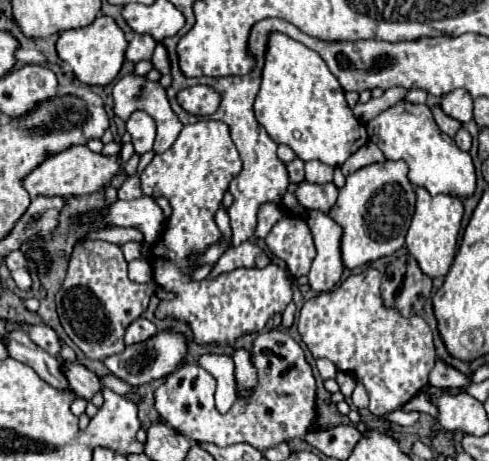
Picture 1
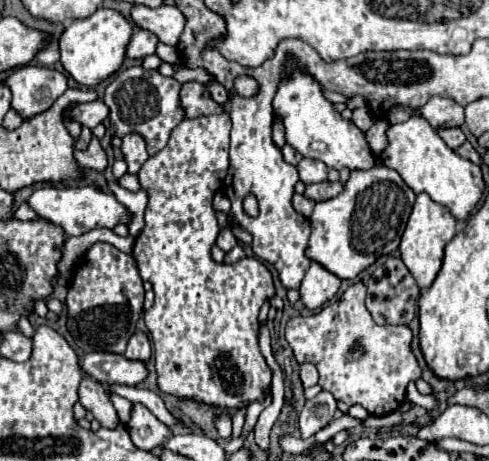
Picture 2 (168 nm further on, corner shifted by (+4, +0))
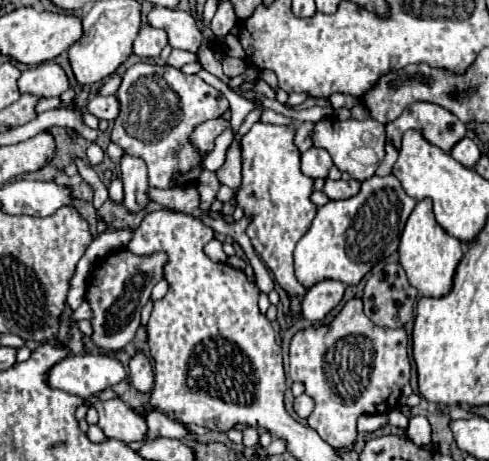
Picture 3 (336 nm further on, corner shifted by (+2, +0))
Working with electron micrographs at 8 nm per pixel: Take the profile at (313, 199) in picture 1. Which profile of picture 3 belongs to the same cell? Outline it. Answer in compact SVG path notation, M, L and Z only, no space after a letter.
M327 179L325 187L323 187L323 193L329 199L349 199L351 195L359 193L359 187L361 187L361 183L357 179L349 179L349 181L343 181L343 179L331 181L331 179Z

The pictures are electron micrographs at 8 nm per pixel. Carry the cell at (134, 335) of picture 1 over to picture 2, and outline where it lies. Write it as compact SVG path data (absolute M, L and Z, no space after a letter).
M137 331L133 333L133 337L127 343L127 351L125 351L127 359L141 359L147 361L151 357L151 341L145 333Z

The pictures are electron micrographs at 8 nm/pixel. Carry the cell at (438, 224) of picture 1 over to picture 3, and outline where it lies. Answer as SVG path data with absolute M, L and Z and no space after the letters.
M431 199L419 201L405 223L399 243L399 263L405 269L409 283L423 297L443 297L453 287L455 267L459 265L461 257L463 257L463 245L455 237L447 235L441 229L441 225L435 221Z

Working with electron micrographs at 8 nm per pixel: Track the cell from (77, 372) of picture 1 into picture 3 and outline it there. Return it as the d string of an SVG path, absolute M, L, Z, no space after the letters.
M91 397L91 405L99 411L99 427L109 439L119 439L133 443L147 435L147 423L121 399L111 399L101 403L97 397Z

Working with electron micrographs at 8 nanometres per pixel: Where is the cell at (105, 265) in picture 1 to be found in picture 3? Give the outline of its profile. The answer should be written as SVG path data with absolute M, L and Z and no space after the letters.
M127 249L113 251L107 255L93 271L91 283L85 293L85 301L93 309L93 335L91 341L105 351L123 349L139 329L139 315L145 303L151 297L151 289L157 281L163 279L163 263L167 263L167 255L163 251L155 255L135 255Z

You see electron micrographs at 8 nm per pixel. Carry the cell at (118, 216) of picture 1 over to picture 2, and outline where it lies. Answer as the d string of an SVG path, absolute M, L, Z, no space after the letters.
M45 187L37 189L29 201L27 201L41 217L49 219L51 223L63 227L65 235L81 235L97 227L107 227L113 229L115 225L131 223L131 213L125 205L117 201L113 193L103 193L93 187Z

